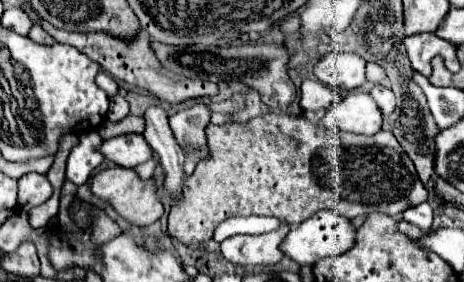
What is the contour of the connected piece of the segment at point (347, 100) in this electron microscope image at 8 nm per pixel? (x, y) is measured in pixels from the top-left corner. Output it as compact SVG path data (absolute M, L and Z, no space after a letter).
M356 92L334 102L320 120L320 126L336 132L376 134L382 128L382 114L370 94Z

